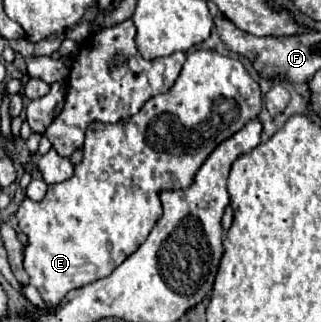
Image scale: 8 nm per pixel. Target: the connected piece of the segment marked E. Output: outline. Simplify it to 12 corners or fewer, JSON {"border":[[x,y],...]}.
{"border":[[197,50],[135,116],[91,122],[73,176],[17,212],[45,302],[109,276],[257,118]]}

